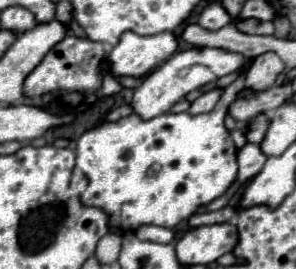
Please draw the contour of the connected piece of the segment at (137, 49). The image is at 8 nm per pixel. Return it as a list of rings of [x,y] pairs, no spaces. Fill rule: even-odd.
[[[124,32],[120,42],[108,54],[112,76],[134,76],[140,78],[168,60],[178,48],[174,32],[160,32],[152,36],[140,36]]]

